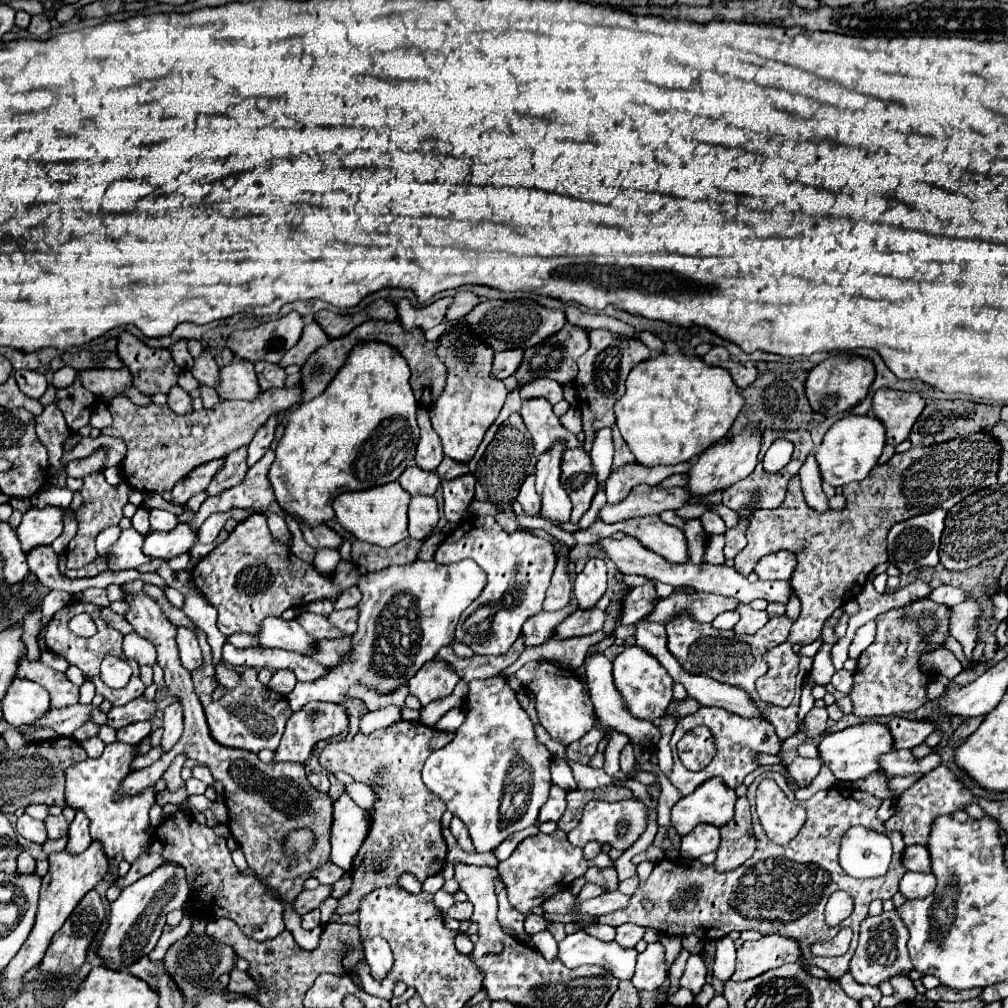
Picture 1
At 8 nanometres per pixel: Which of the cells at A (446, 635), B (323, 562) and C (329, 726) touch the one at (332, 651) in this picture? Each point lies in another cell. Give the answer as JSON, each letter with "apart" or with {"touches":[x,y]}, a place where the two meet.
{"A":{"touches":[347,654]},"B":"apart","C":"apart"}

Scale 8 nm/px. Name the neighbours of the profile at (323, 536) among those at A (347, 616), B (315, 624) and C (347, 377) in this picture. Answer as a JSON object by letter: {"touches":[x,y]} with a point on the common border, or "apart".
{"A":"apart","B":"apart","C":{"touches":[313,526]}}

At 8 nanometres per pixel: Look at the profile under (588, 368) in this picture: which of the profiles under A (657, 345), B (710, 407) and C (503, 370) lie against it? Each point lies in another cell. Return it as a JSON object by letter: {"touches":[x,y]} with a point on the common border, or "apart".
{"A":{"touches":[645,345]},"B":{"touches":[625,386]},"C":"apart"}

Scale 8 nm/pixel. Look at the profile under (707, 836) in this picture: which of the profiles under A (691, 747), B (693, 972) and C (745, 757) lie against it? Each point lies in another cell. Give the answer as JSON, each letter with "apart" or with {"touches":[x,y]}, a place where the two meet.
{"A":"apart","B":"apart","C":"apart"}

